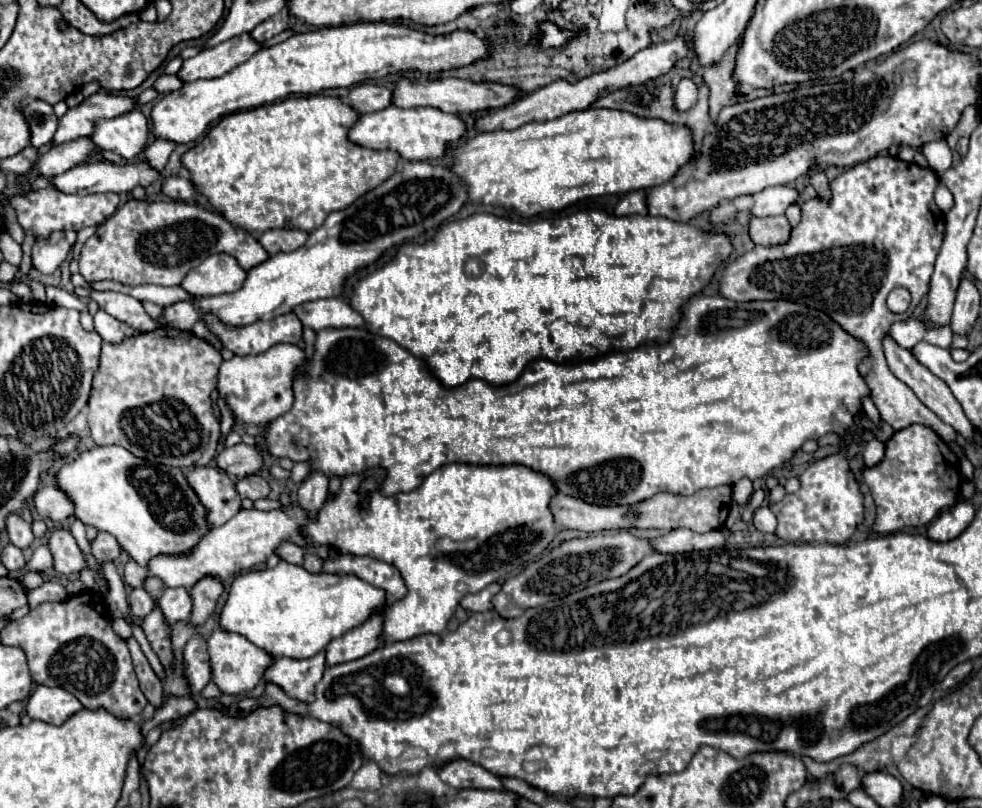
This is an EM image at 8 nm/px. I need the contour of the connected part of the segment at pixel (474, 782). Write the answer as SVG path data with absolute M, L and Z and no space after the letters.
M455 760L437 770L439 778L451 788L483 788L483 790L505 790L501 778L493 776L485 768L467 762Z

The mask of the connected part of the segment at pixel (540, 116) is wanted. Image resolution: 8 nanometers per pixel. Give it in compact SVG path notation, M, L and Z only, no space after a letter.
M677 34L675 38L667 40L667 42L661 42L661 44L651 44L649 48L637 52L633 58L629 58L627 62L611 68L611 70L605 70L605 72L597 72L589 78L583 78L579 82L565 82L565 80L555 80L519 100L515 100L513 104L505 106L505 108L499 108L483 118L477 118L475 120L475 130L477 132L495 132L495 130L515 130L527 122L543 122L543 120L553 120L553 118L559 118L563 114L569 114L573 110L587 110L597 98L613 92L613 90L619 90L619 88L629 88L629 86L639 86L647 80L655 80L663 74L667 74L677 60L685 58L687 52L691 50L691 42L689 38Z

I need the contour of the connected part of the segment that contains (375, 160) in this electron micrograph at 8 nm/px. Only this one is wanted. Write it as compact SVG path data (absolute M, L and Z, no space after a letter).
M291 96L281 102L223 116L195 148L181 156L181 164L189 170L189 180L197 192L235 228L255 236L271 228L299 228L313 232L323 224L329 212L351 206L365 192L383 184L397 168L397 152L375 152L347 140L347 132L357 116L359 114L349 104L339 102L339 98Z

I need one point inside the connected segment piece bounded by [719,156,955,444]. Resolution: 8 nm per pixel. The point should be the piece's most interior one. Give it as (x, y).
(882, 229)

